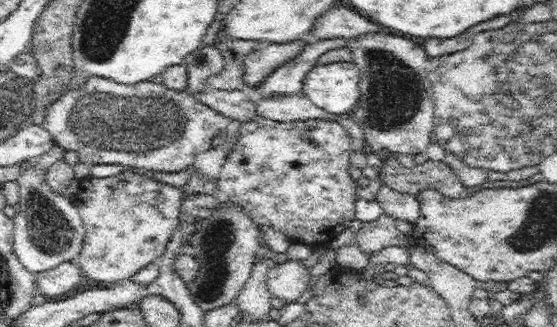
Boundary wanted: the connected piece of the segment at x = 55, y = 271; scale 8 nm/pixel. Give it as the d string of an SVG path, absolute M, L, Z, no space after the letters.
M76 260L63 261L45 272L35 272L35 276L36 290L48 296L48 299L58 299L70 289L82 287L84 283L84 273Z

